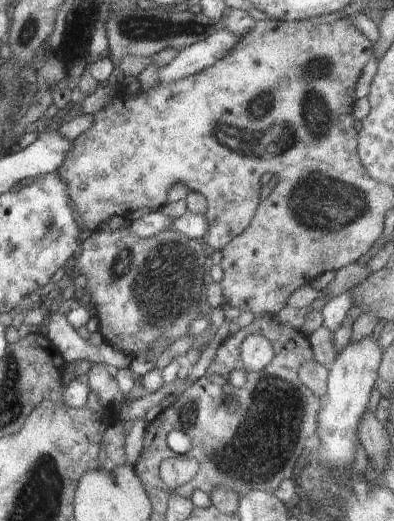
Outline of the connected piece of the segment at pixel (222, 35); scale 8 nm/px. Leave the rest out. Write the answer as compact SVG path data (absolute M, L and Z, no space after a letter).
M216 30L208 38L183 48L174 60L165 64L158 72L157 84L168 84L212 66L228 56L242 39L243 36L236 36L230 30Z

